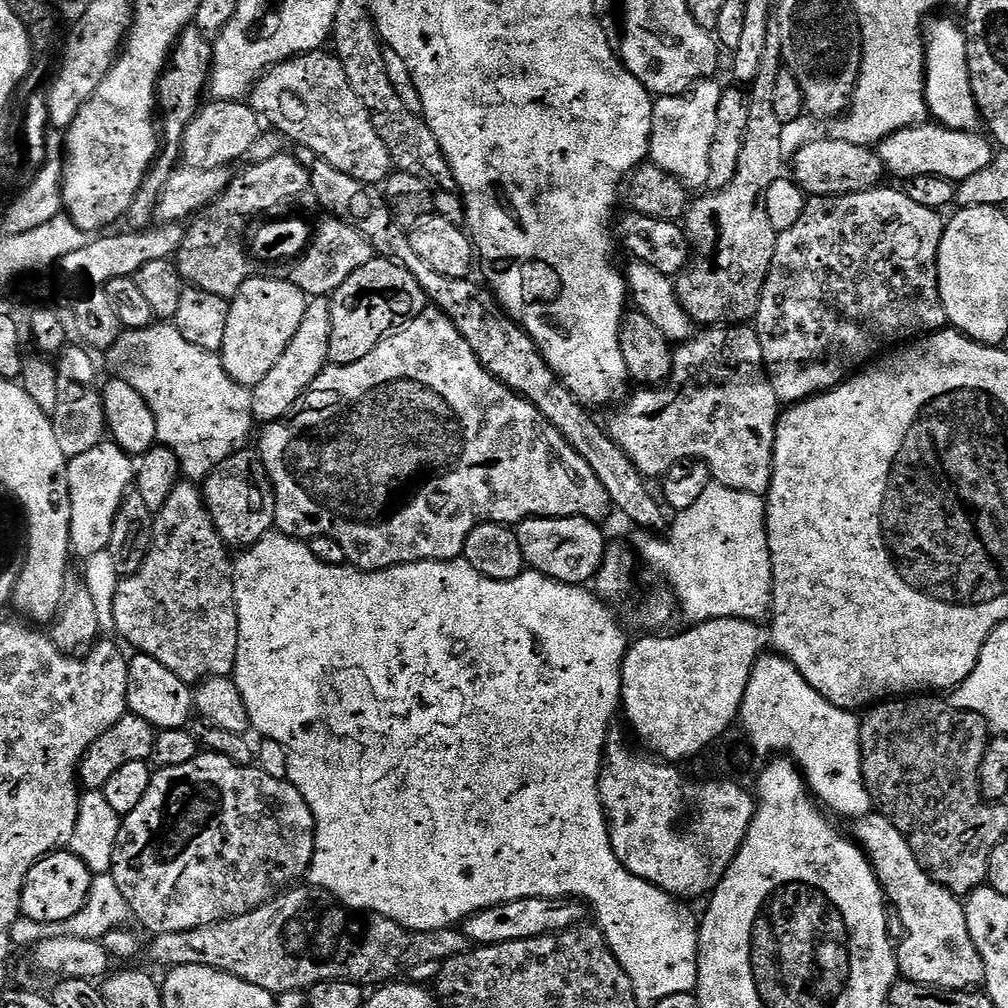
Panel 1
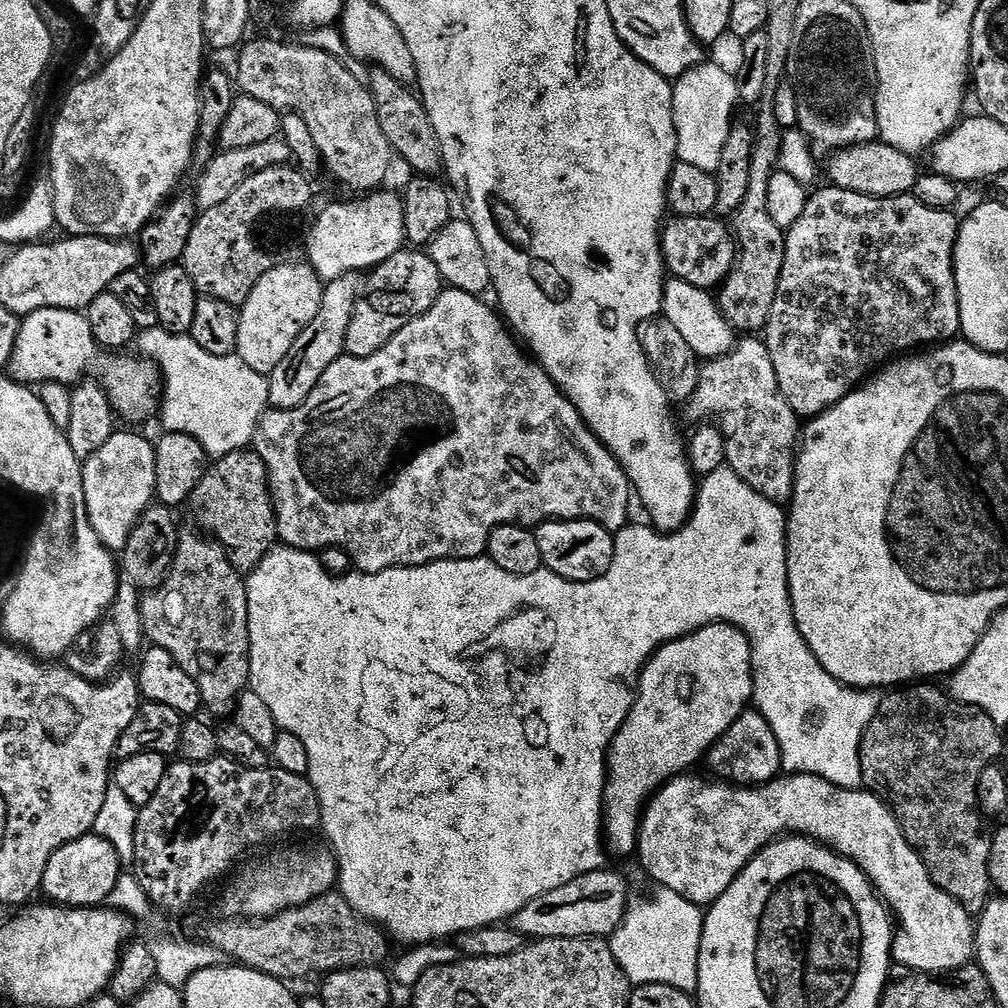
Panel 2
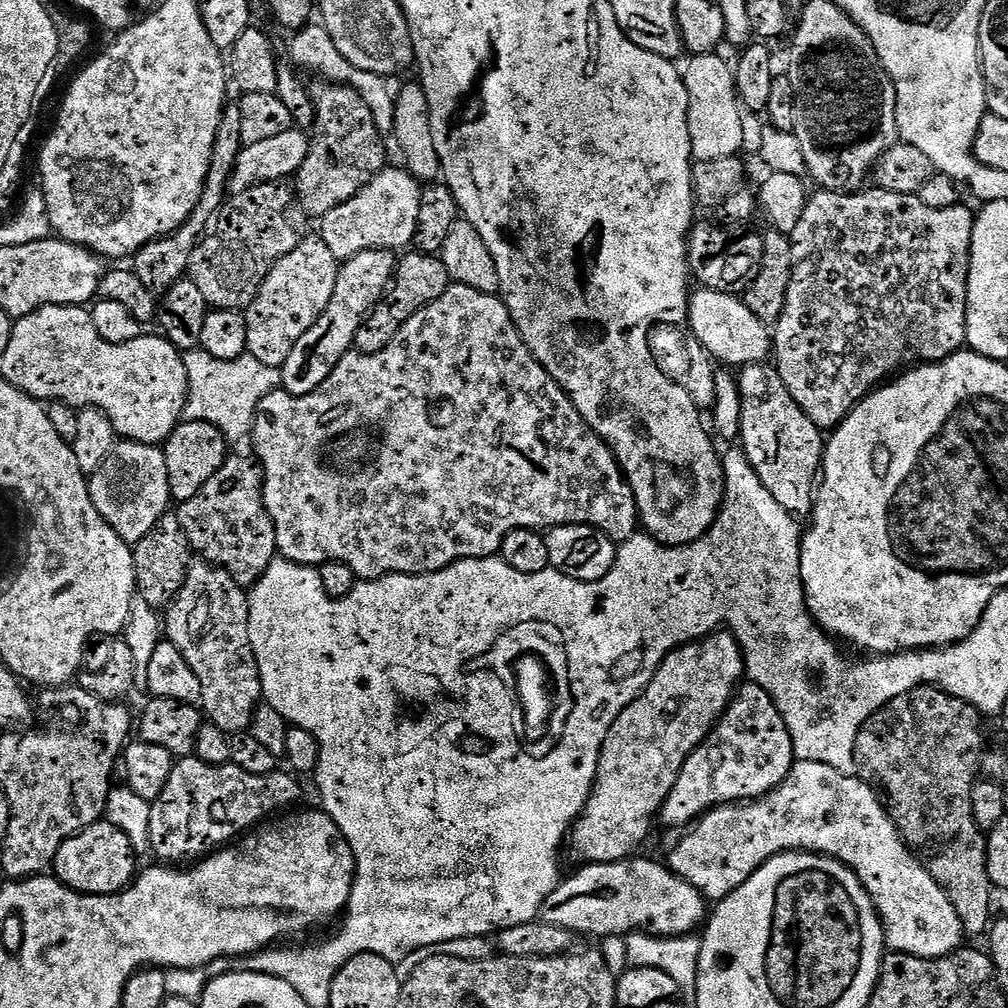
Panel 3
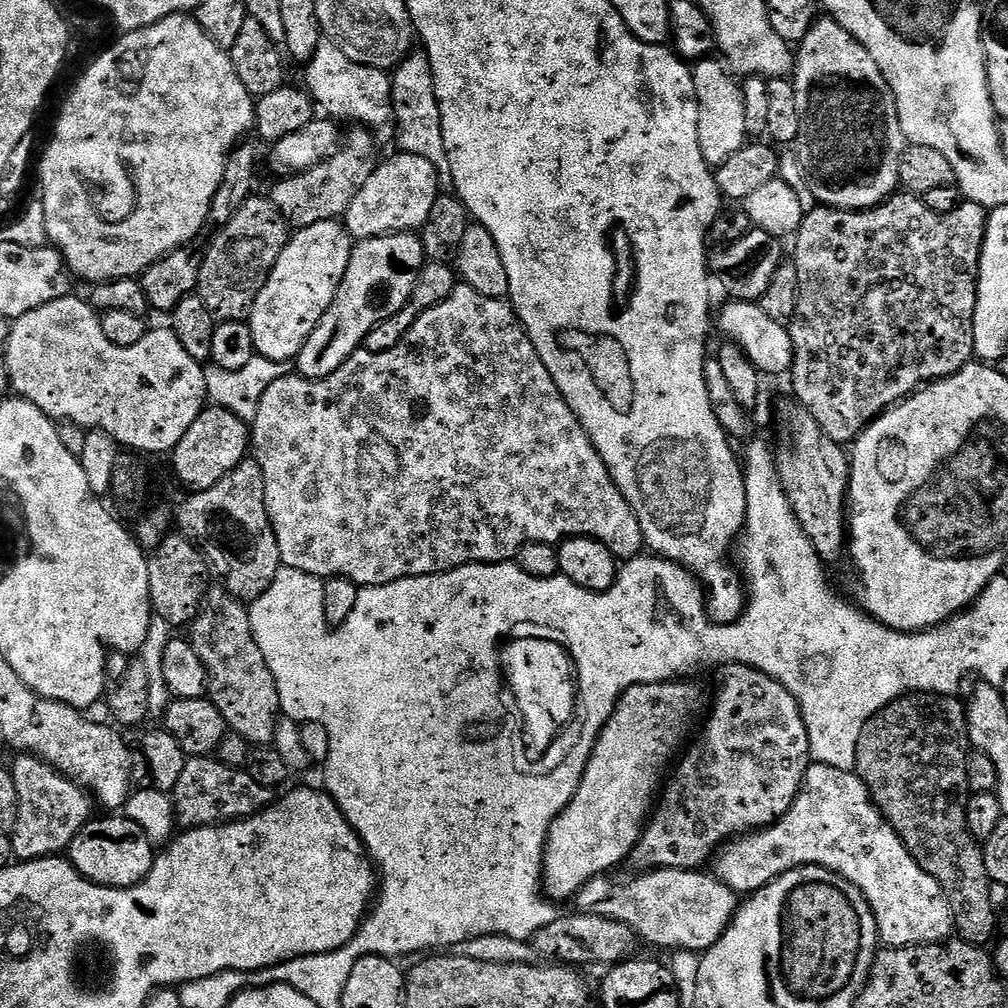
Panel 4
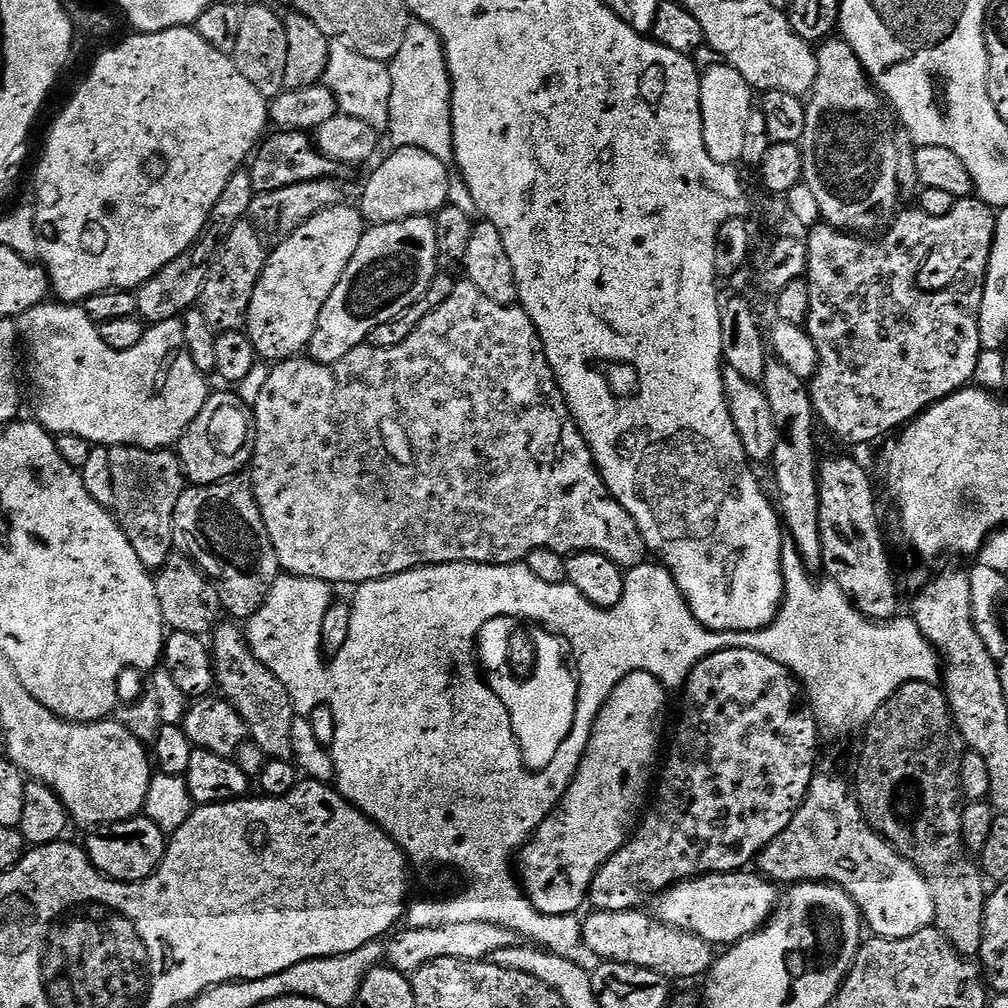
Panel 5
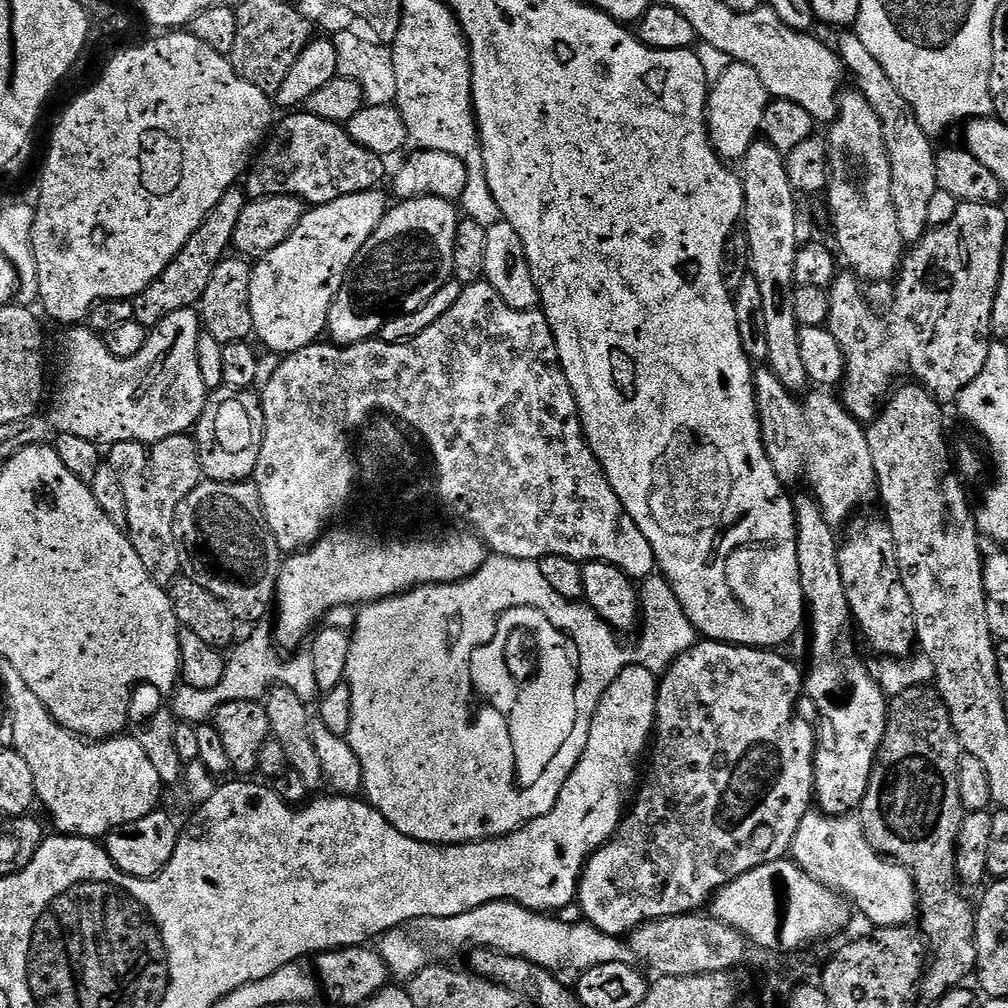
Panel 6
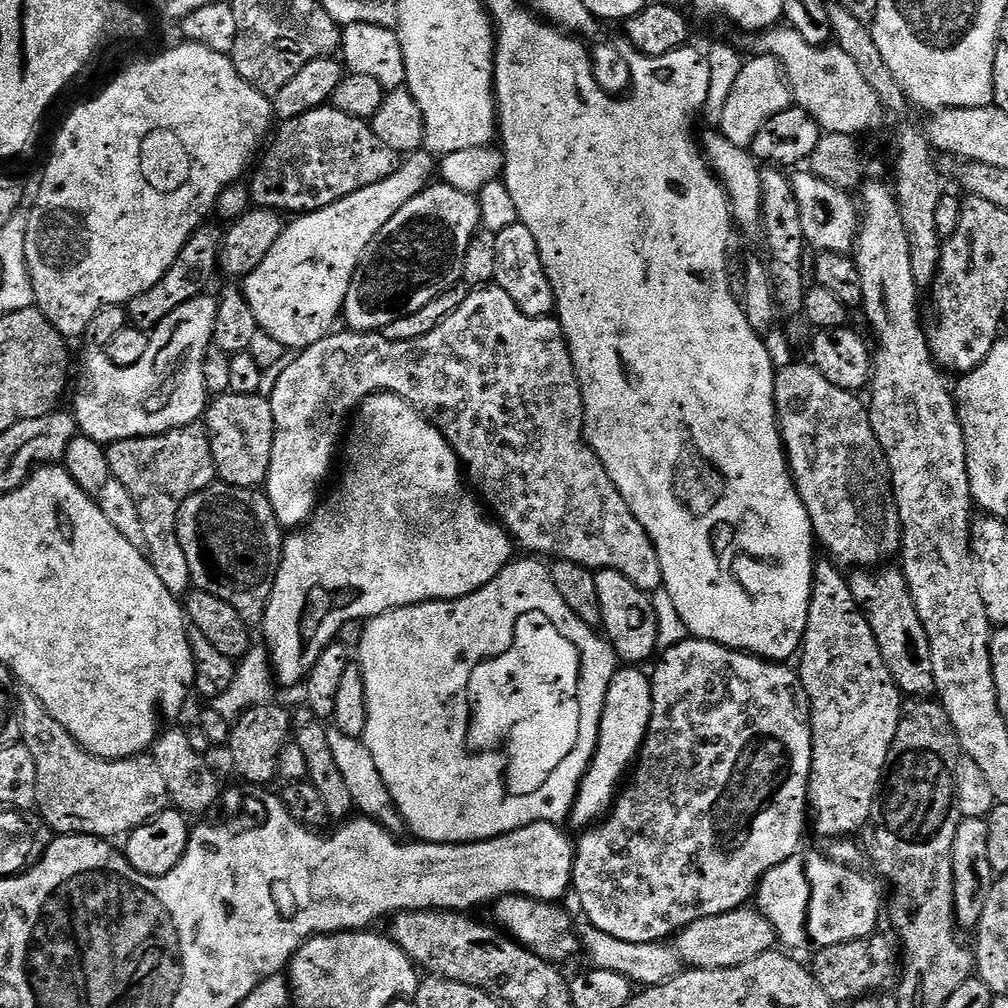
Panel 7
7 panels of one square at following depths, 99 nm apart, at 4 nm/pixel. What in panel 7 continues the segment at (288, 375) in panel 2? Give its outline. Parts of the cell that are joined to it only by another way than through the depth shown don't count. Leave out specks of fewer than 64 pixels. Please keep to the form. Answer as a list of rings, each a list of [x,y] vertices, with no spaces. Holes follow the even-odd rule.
[[[436,182],[410,198],[366,246],[344,299],[343,323],[354,332],[379,333],[394,318],[434,302],[440,292],[461,283],[466,246],[480,227],[480,202],[471,192]]]

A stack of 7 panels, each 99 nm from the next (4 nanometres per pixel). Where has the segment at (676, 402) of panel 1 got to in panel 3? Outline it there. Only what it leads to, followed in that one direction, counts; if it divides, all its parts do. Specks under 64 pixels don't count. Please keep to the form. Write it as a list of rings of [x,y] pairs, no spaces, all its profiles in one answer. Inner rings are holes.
[[[771,363],[749,364],[739,372],[742,451],[762,478],[762,484],[778,498],[778,506],[797,517],[807,517],[814,507],[814,493],[824,463],[825,433],[794,402],[786,382],[782,382]]]

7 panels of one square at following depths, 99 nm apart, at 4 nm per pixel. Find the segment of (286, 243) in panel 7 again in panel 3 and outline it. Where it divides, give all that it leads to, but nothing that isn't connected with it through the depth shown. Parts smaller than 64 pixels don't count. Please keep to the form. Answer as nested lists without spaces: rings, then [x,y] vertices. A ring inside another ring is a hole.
[[[316,234],[309,235],[300,243],[297,248],[290,250],[286,258],[282,258],[270,270],[266,282],[262,282],[262,290],[258,298],[247,308],[248,318],[248,352],[255,355],[258,362],[262,362],[271,368],[283,369],[286,358],[290,358],[290,350],[318,322],[318,318],[330,306],[330,298],[334,298],[334,286],[338,282],[341,261],[336,260],[334,254],[330,252],[330,246]]]

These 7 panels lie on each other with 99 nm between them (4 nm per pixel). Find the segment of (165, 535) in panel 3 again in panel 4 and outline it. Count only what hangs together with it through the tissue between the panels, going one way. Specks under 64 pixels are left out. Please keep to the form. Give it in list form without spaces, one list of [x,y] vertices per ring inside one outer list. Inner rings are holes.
[[[170,534],[148,556],[150,574],[150,602],[158,618],[164,618],[173,629],[191,625],[200,614],[204,597],[210,591],[210,569],[200,549],[179,534]]]

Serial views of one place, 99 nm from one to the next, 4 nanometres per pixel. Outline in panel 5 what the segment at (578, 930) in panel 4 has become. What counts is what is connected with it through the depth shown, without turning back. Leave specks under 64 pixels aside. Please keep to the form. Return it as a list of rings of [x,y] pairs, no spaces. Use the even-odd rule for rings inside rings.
[[[595,910],[589,911],[588,917],[583,917],[580,925],[580,938],[585,948],[592,953],[593,957],[600,962],[611,962],[614,964],[625,964],[626,966],[642,966],[642,970],[654,970],[658,974],[665,976],[669,982],[677,982],[676,980],[692,980],[703,977],[710,969],[712,969],[712,961],[714,959],[714,945],[710,942],[706,942],[702,938],[698,938],[698,934],[690,934],[686,930],[681,928],[675,928],[669,924],[664,924],[660,920],[656,919],[655,915],[649,914],[644,910],[614,910],[613,912],[598,912]]]

